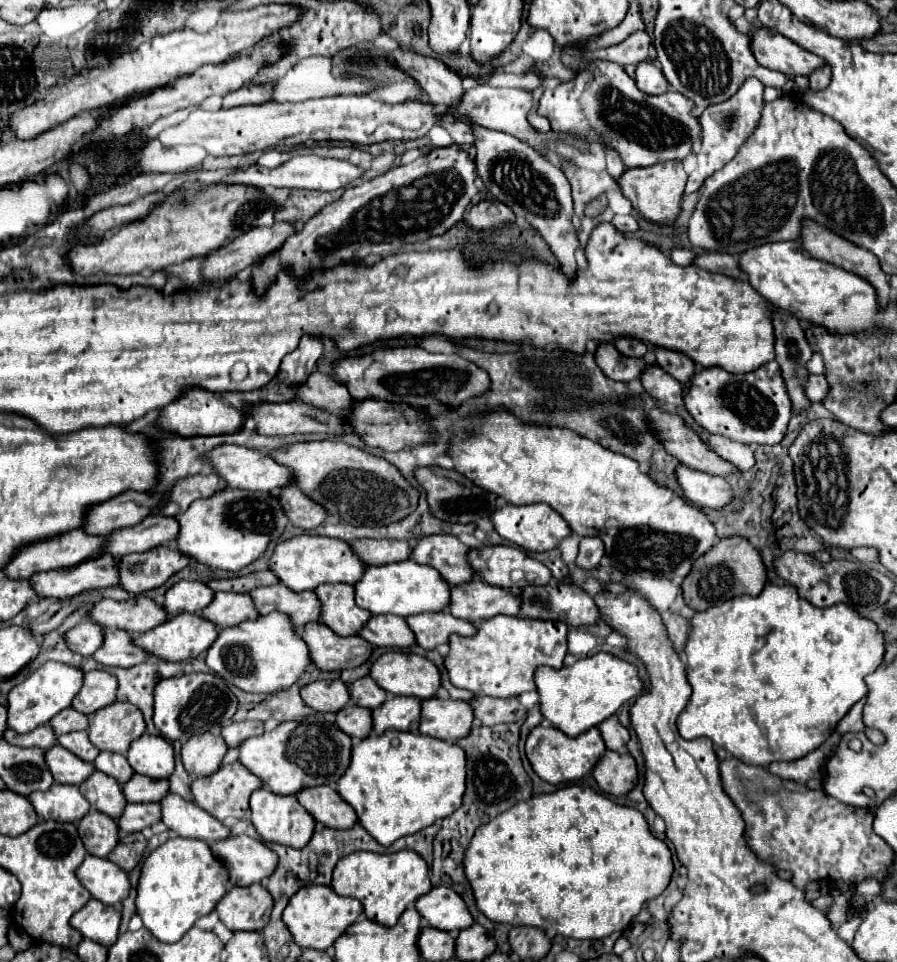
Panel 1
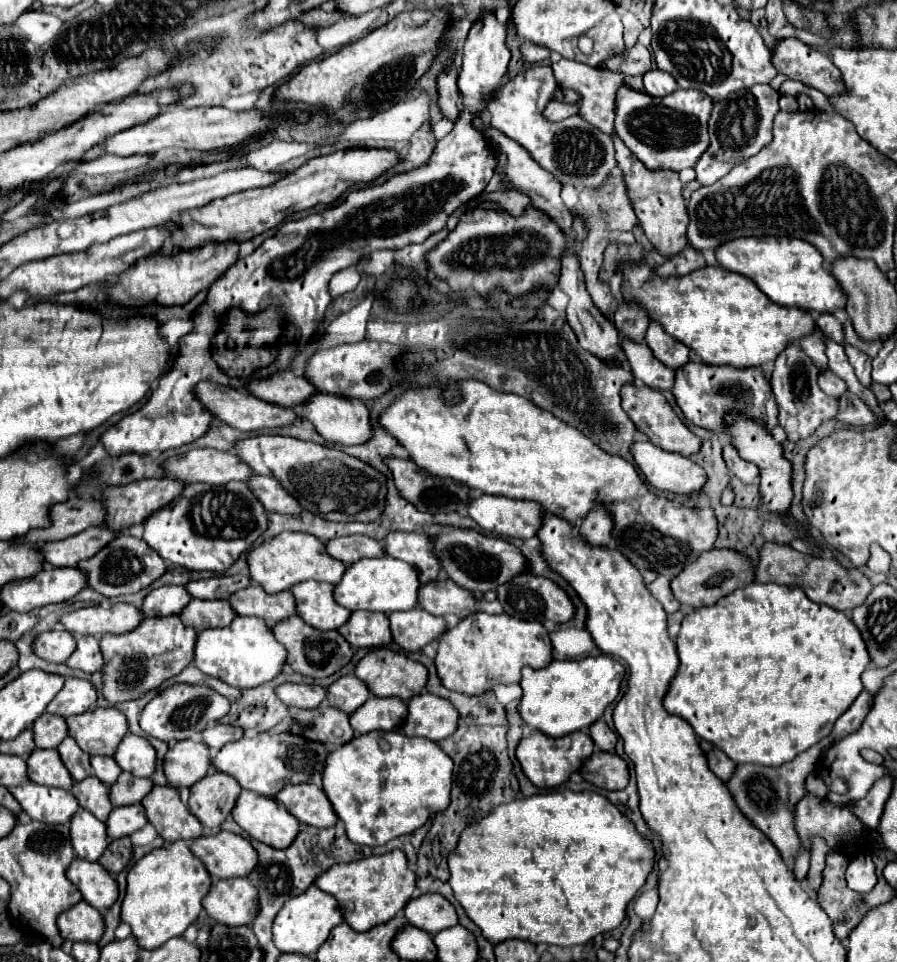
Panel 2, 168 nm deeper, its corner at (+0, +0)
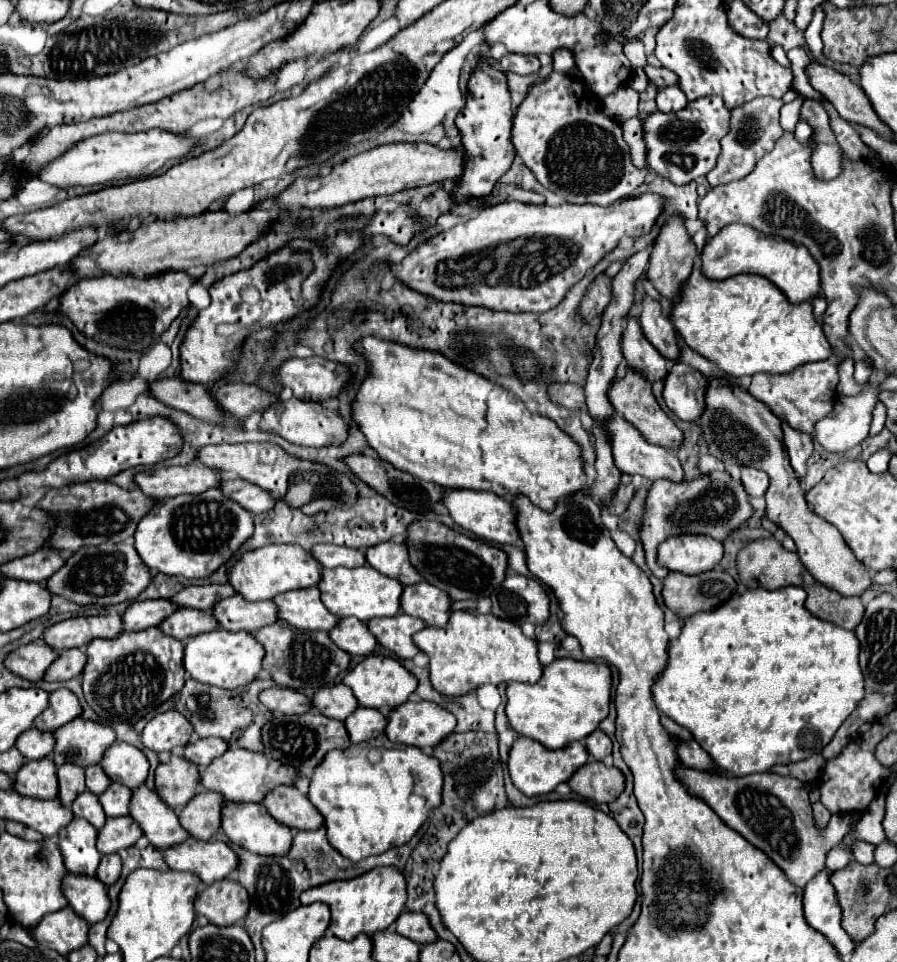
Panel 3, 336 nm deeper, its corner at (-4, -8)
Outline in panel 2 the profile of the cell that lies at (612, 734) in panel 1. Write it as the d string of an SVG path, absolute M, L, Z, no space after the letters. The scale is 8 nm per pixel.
M598 719L598 721L590 727L590 735L592 735L594 743L598 745L598 749L602 749L602 751L614 751L618 737L616 737L616 733L606 725L604 719Z

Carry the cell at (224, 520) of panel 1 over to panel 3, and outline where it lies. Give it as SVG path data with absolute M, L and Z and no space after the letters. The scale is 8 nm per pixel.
M208 489L198 495L178 495L174 499L156 501L152 511L148 511L136 527L134 547L152 571L186 579L204 579L228 561L252 531L254 521L244 507L224 497L220 489Z

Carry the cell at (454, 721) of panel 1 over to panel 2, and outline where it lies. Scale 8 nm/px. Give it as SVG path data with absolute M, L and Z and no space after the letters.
M428 691L416 695L408 703L408 717L402 723L400 731L408 737L426 737L434 743L440 743L458 727L458 711L454 705L438 695Z

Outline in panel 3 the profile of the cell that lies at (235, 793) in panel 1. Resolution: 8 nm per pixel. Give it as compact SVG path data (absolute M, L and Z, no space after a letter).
M200 791L194 795L188 805L180 811L180 825L188 831L188 835L208 841L220 829L220 809L222 797L212 791Z

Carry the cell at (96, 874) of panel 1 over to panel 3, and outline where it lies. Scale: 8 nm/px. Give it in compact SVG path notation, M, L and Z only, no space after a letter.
M66 873L62 879L62 893L76 915L88 923L98 923L110 909L110 899L104 885L96 877Z

